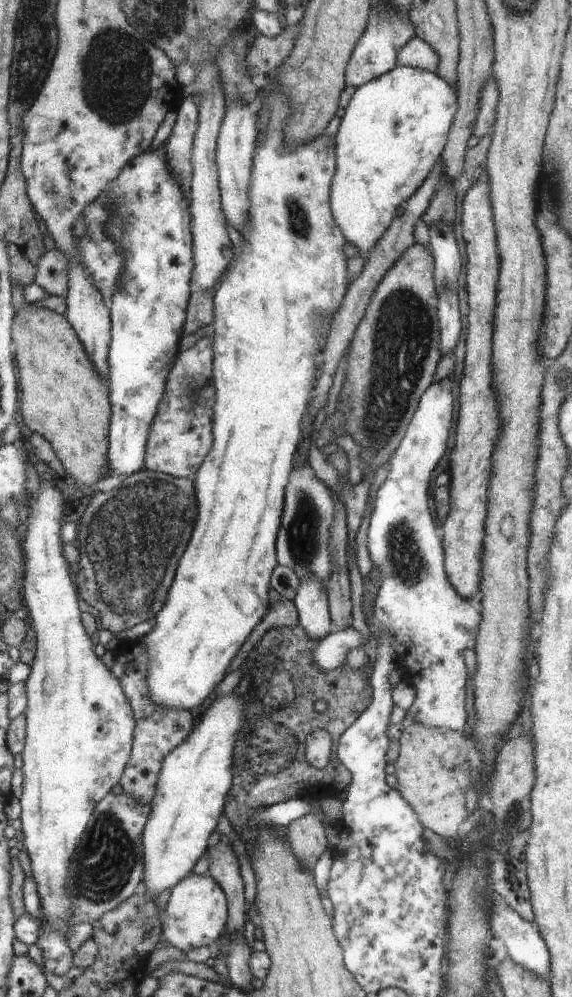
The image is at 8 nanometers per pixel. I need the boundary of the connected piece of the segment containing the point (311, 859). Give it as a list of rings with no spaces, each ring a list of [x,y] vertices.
[[[309,814],[287,827],[289,848],[296,854],[302,869],[312,872],[316,861],[327,848],[326,826],[318,816]]]

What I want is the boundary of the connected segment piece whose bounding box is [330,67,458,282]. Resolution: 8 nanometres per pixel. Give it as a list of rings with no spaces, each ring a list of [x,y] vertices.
[[[394,67],[354,90],[334,137],[336,166],[330,187],[330,208],[334,220],[347,242],[358,251],[358,256],[348,259],[350,282],[362,274],[369,250],[376,246],[402,205],[418,190],[439,162],[457,106],[457,92],[449,82],[421,68]]]

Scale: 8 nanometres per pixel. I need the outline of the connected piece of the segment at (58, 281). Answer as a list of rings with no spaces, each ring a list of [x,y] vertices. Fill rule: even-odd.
[[[55,248],[46,251],[38,261],[35,282],[48,295],[66,298],[69,294],[69,257]]]

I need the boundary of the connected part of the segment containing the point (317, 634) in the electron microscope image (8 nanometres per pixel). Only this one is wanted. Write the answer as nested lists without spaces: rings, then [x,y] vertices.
[[[314,579],[300,584],[293,600],[297,608],[299,624],[311,639],[324,639],[334,629],[328,612],[326,590]]]

